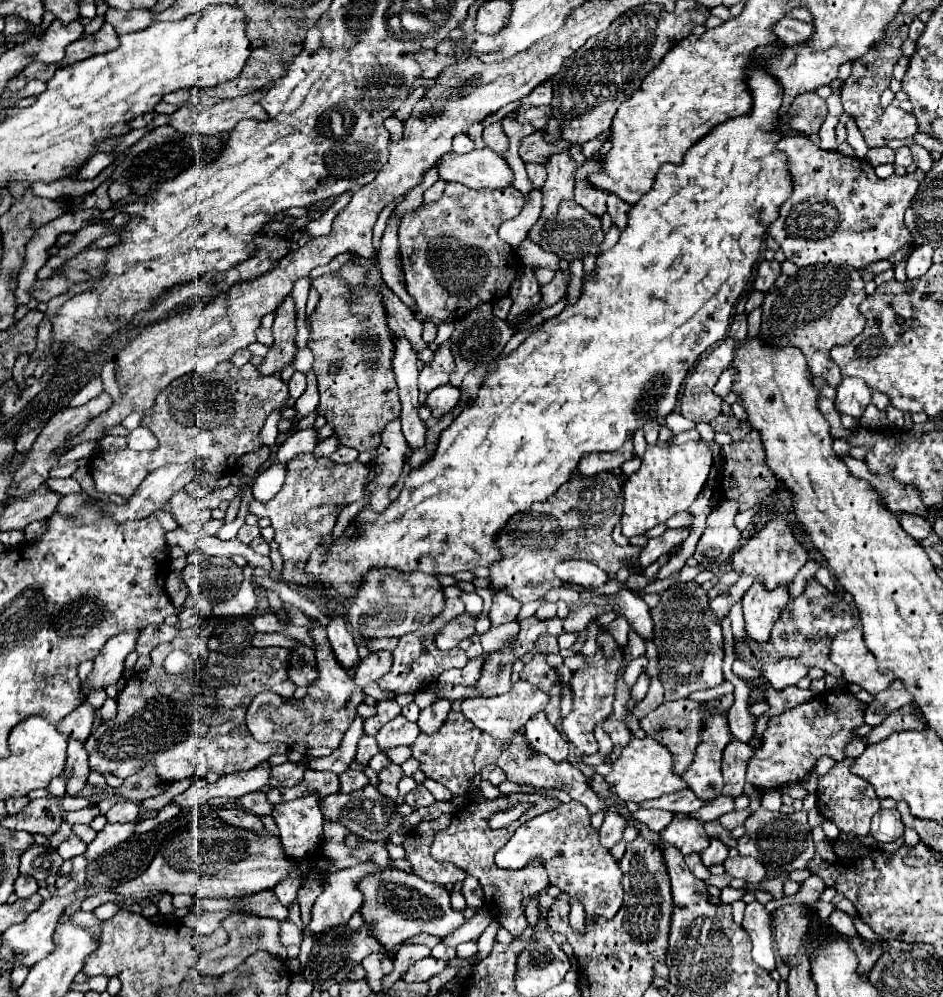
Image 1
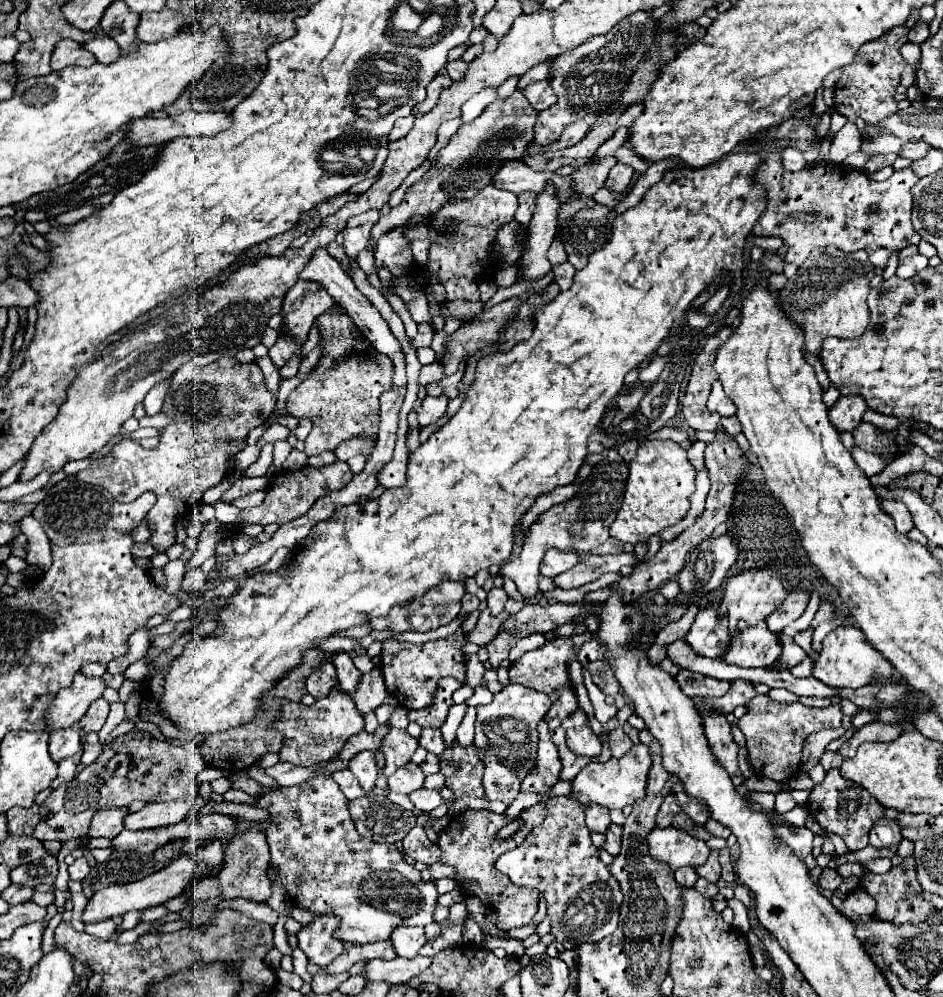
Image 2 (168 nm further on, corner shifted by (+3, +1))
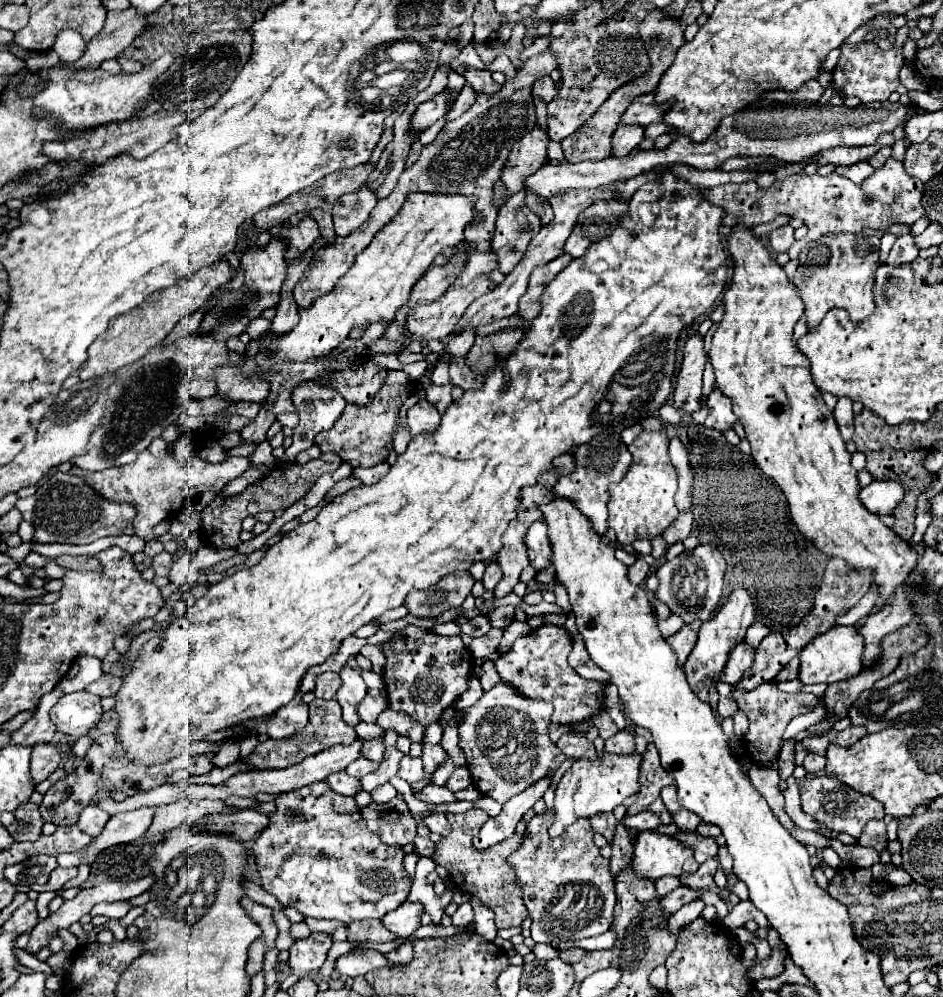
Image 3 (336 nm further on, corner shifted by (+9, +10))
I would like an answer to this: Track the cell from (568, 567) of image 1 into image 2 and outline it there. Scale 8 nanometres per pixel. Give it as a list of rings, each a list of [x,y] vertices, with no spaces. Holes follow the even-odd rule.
[[[549,549],[541,561],[541,575],[545,577],[557,577],[563,571],[575,567],[579,563],[577,553],[563,553],[557,549]]]

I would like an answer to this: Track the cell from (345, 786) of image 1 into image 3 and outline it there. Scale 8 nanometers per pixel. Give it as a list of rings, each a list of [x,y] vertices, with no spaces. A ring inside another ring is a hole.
[[[337,772],[337,774],[329,776],[327,784],[329,784],[329,788],[333,788],[335,792],[347,794],[347,796],[357,794],[357,790],[359,790],[359,782],[357,782],[355,778],[347,776],[347,772]]]

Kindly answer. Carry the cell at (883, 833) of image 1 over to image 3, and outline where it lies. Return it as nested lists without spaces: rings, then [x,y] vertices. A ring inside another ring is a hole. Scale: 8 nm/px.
[[[871,820],[865,824],[863,834],[857,840],[861,846],[875,848],[877,852],[883,852],[887,848],[887,836],[885,836],[885,822],[883,820]]]

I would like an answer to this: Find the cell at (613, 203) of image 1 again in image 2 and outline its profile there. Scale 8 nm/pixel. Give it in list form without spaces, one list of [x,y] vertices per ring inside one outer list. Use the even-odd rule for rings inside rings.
[[[617,163],[617,165],[611,169],[611,173],[609,173],[607,181],[605,181],[605,187],[607,187],[609,191],[629,193],[629,191],[631,191],[631,185],[633,185],[633,175],[635,175],[635,171],[633,171],[629,165]]]

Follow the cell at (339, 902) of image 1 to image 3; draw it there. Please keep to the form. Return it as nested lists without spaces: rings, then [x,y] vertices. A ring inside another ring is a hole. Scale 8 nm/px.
[[[311,934],[305,940],[297,940],[289,948],[289,970],[293,976],[305,978],[309,972],[319,970],[327,958],[327,950],[331,948],[331,936],[329,934]]]

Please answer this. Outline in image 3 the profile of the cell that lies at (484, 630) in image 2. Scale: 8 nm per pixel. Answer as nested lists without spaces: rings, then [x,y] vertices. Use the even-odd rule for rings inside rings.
[[[499,606],[493,612],[489,612],[487,616],[489,616],[493,628],[503,628],[505,630],[515,620],[515,608],[513,606]]]

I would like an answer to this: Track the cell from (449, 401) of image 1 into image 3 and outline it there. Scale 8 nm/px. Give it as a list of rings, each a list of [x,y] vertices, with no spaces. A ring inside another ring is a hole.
[[[427,400],[417,402],[413,408],[407,410],[407,424],[411,428],[411,436],[419,434],[433,434],[439,428],[439,412]]]

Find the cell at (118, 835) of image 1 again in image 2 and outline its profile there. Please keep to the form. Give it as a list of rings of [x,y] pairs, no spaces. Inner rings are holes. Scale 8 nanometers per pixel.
[[[79,857],[79,859],[75,859],[73,865],[69,865],[69,877],[75,881],[83,881],[89,875],[89,869],[91,867],[89,867],[87,857]]]

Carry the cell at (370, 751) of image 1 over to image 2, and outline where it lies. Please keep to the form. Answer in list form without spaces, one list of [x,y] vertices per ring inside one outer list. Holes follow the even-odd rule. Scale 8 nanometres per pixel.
[[[363,751],[357,753],[351,761],[349,761],[349,769],[355,773],[355,777],[359,779],[361,787],[367,791],[367,795],[371,793],[371,787],[375,785],[377,779],[377,765],[375,765],[375,751]]]

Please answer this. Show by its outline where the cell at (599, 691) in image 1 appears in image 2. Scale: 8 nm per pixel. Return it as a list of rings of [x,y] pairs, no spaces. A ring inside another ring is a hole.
[[[583,725],[579,729],[567,729],[567,747],[575,755],[587,755],[587,757],[599,757],[601,743],[599,737],[595,737],[593,729],[589,725]]]

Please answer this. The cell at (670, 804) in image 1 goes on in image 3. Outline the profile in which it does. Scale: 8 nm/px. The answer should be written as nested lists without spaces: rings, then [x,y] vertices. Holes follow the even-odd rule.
[[[641,812],[641,814],[633,814],[633,816],[625,816],[621,820],[621,824],[625,828],[631,828],[631,830],[653,830],[655,826],[661,824],[659,816],[657,814],[651,814],[651,812]]]

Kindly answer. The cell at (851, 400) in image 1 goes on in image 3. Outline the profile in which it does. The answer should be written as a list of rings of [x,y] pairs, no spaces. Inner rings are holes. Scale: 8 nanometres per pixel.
[[[841,398],[841,400],[837,402],[837,406],[835,406],[835,412],[833,412],[833,414],[835,414],[835,420],[837,420],[837,426],[839,426],[841,436],[843,436],[845,442],[849,442],[851,436],[853,436],[853,418],[855,418],[855,416],[853,416],[851,406],[853,406],[853,402]]]

